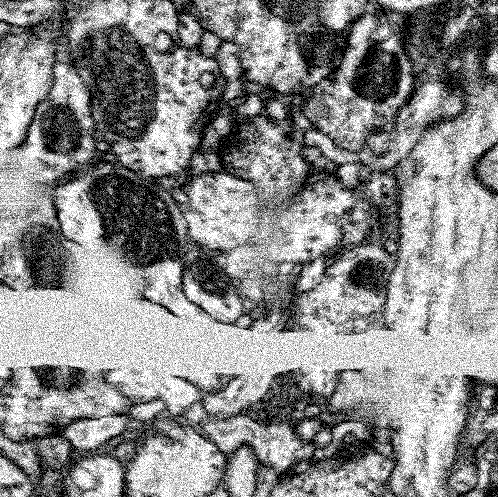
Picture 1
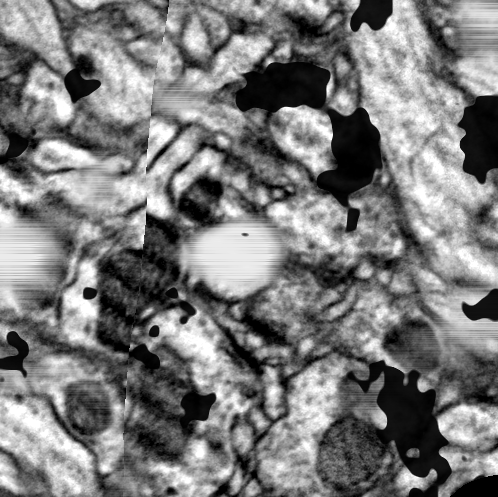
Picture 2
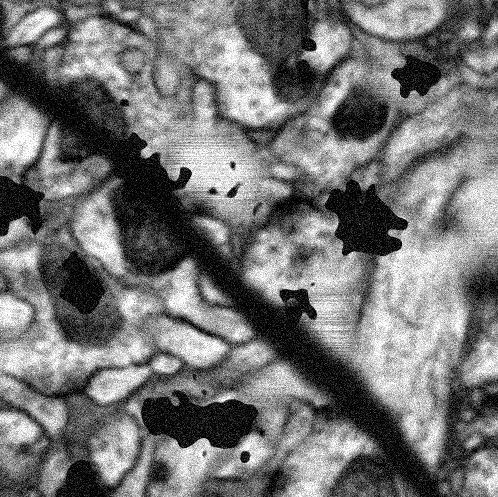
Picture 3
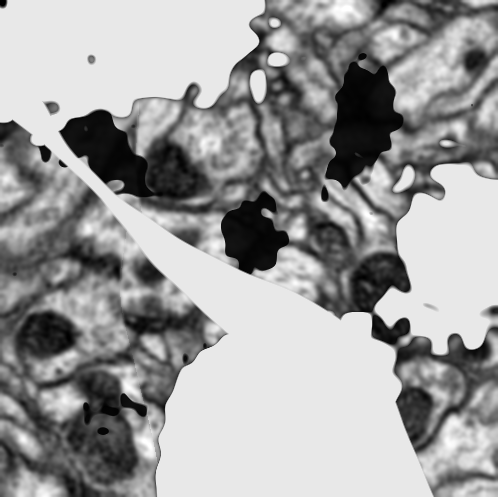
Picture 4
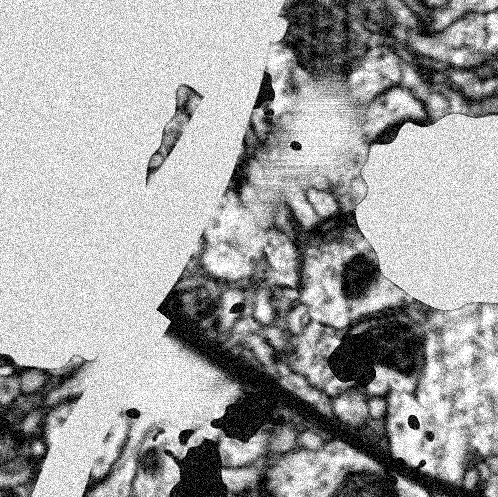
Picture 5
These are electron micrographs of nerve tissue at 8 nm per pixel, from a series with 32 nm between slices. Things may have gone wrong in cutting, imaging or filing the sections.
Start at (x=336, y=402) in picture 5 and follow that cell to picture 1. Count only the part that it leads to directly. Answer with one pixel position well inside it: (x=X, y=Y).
(x=351, y=393)

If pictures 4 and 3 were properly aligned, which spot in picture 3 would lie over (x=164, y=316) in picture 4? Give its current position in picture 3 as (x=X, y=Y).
(x=272, y=223)

